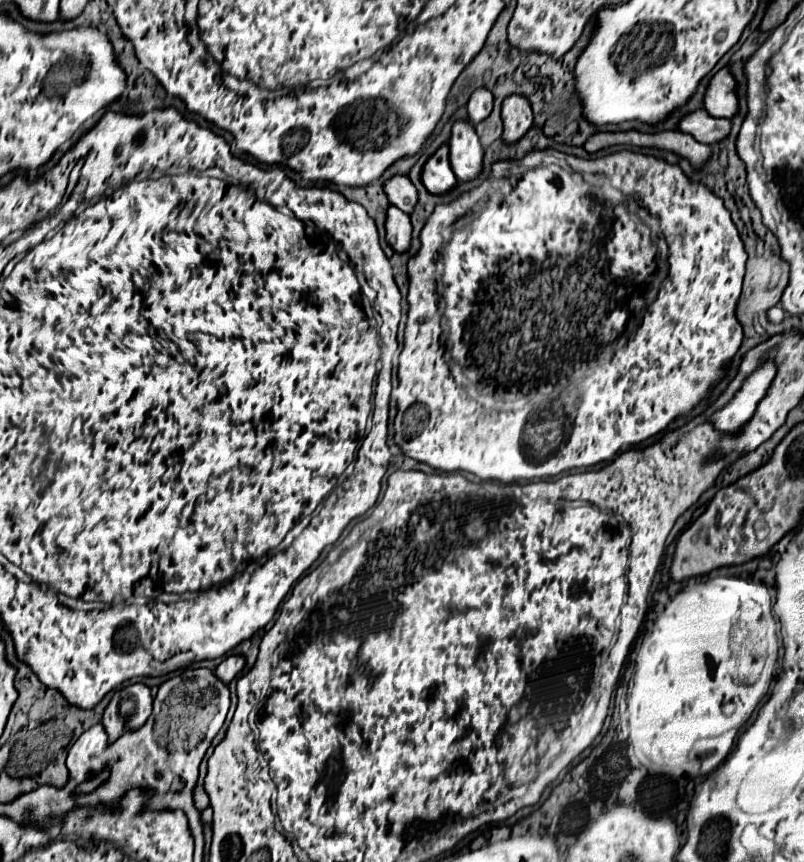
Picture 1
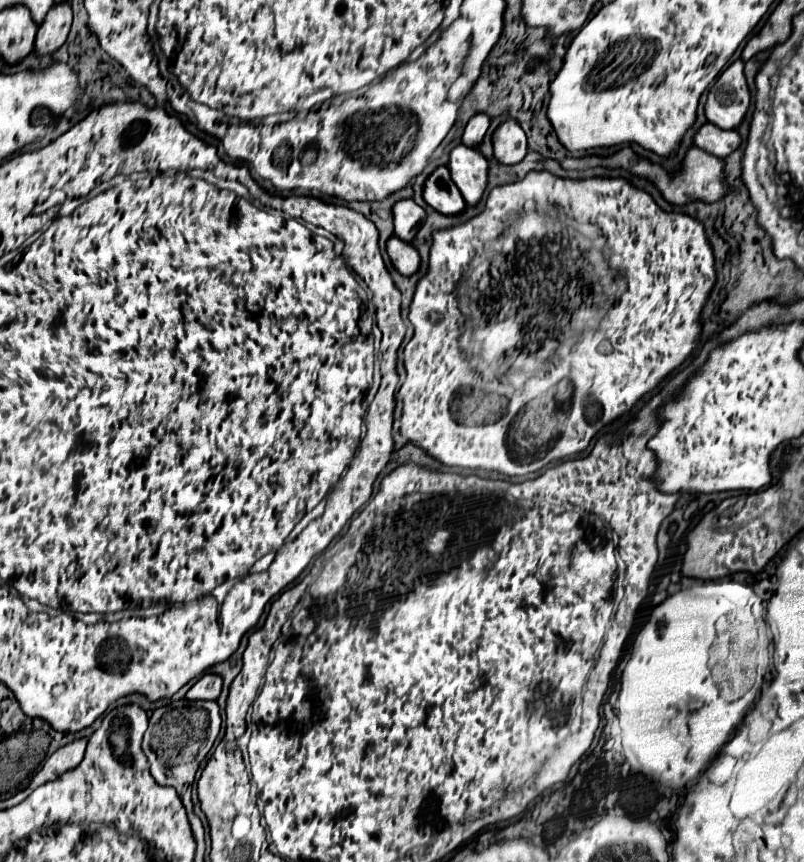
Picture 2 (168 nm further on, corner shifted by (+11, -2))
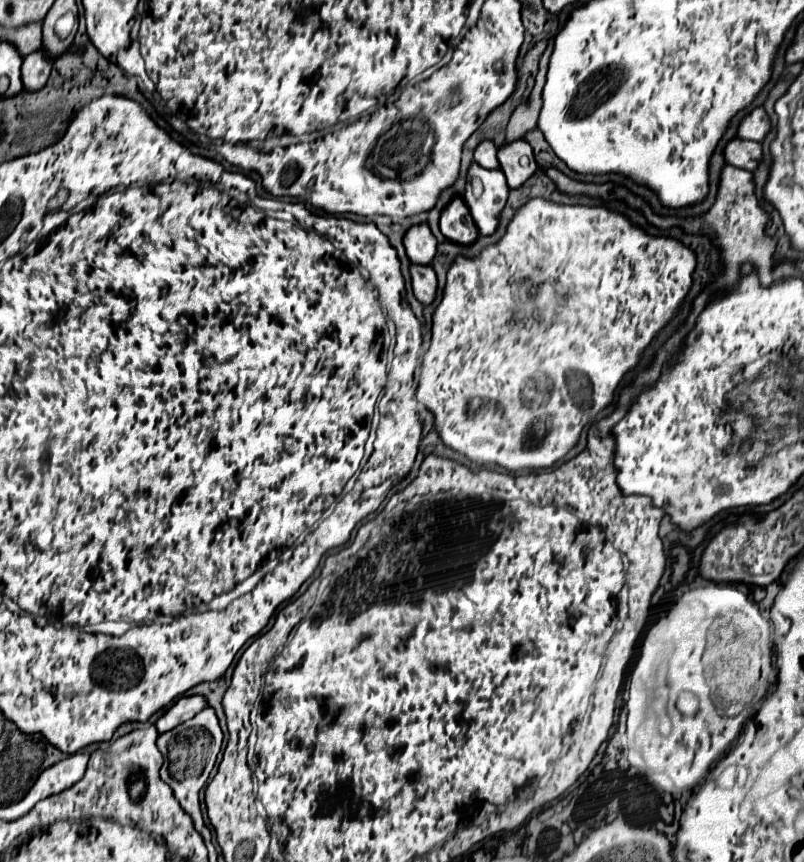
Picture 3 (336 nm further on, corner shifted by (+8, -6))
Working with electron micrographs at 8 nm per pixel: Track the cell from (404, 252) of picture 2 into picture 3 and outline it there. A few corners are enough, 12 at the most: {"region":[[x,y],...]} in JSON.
{"region":[[412,265],[412,289],[422,305],[436,297],[438,279],[432,267]]}

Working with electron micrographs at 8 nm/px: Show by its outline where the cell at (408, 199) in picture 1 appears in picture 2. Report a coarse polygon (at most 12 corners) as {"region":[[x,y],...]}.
{"region":[[413,199],[393,205],[395,235],[411,241],[425,211]]}

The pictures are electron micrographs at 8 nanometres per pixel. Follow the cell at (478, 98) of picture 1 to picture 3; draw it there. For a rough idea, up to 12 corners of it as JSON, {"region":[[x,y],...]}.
{"region":[[482,141],[474,161],[486,169],[500,169],[496,147]]}

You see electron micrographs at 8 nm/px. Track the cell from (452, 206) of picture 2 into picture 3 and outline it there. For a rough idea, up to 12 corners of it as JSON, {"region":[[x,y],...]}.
{"region":[[460,197],[442,211],[448,241],[472,245],[478,227]]}

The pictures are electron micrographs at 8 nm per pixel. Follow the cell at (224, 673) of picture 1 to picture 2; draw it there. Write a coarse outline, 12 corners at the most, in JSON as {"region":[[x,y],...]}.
{"region":[[205,673],[187,691],[187,699],[217,699],[221,675]]}

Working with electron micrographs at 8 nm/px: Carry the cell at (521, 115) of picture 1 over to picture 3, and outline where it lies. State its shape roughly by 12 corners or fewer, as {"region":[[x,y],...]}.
{"region":[[524,139],[498,149],[510,189],[522,187],[538,169]]}

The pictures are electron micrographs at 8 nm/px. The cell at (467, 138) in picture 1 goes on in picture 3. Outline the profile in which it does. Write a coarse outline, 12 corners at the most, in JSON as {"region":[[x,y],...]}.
{"region":[[478,163],[464,201],[482,235],[498,229],[508,201],[506,177]]}

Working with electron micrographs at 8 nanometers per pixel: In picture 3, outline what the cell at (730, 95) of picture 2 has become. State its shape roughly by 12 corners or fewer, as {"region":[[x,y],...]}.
{"region":[[762,107],[746,115],[738,135],[762,141],[770,133],[770,119]]}

